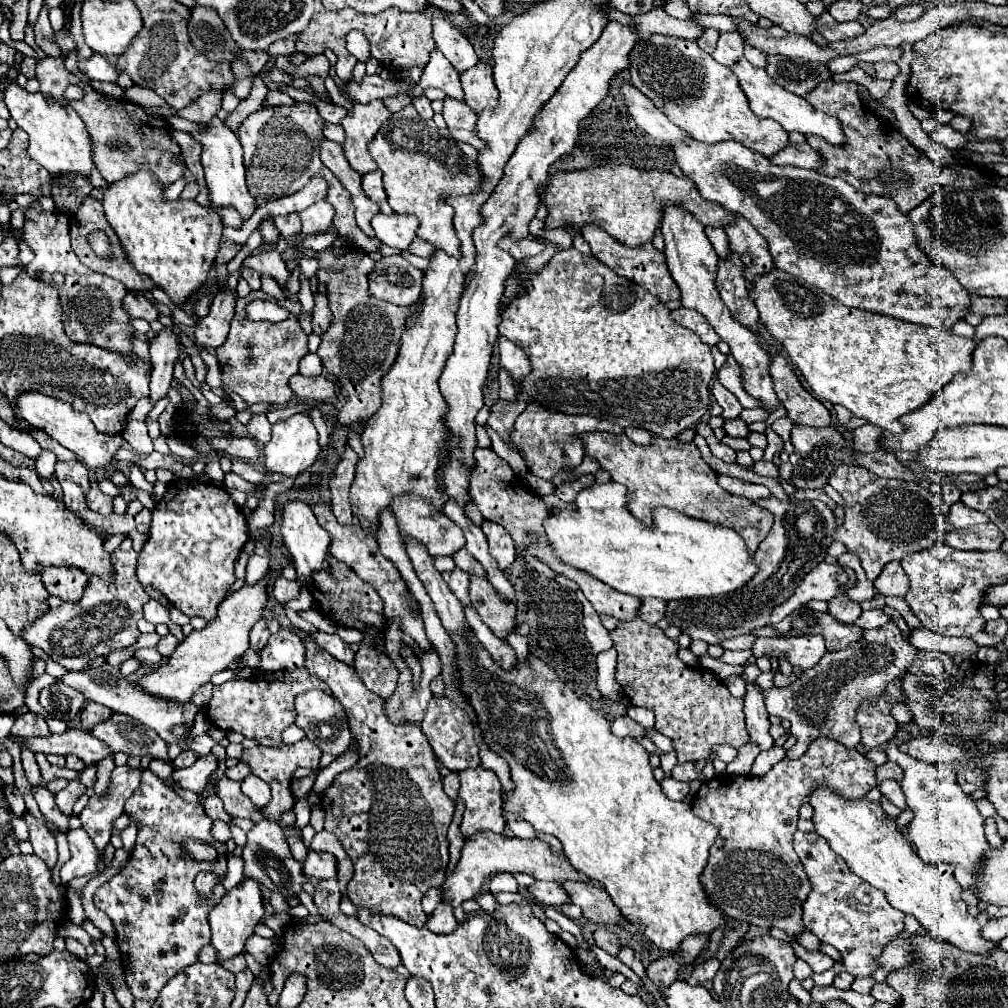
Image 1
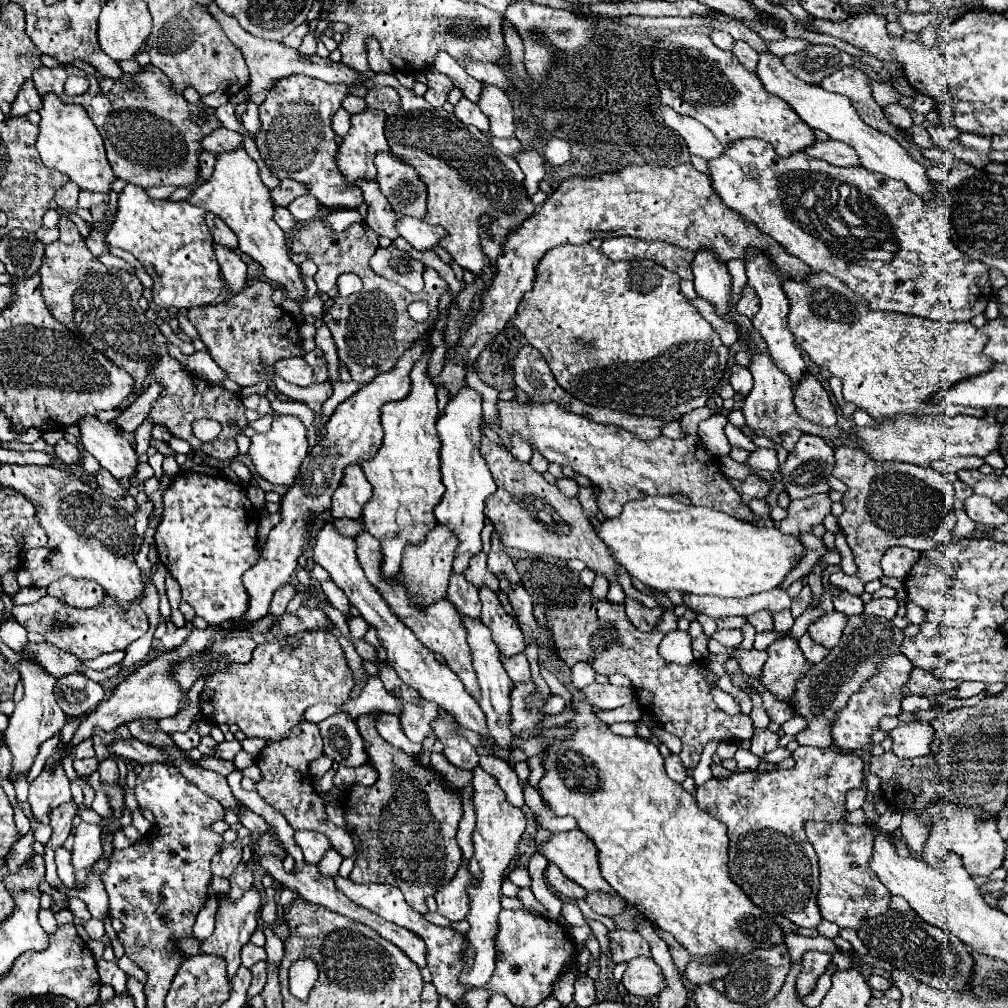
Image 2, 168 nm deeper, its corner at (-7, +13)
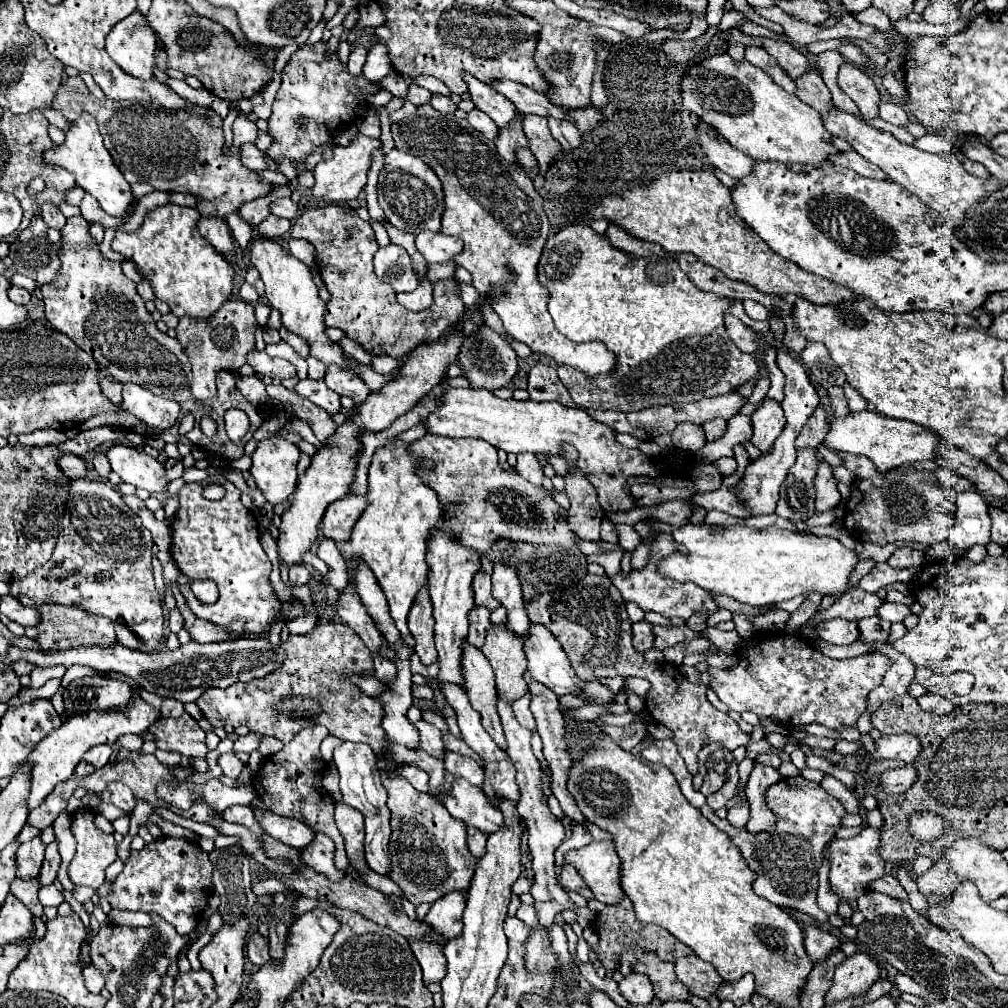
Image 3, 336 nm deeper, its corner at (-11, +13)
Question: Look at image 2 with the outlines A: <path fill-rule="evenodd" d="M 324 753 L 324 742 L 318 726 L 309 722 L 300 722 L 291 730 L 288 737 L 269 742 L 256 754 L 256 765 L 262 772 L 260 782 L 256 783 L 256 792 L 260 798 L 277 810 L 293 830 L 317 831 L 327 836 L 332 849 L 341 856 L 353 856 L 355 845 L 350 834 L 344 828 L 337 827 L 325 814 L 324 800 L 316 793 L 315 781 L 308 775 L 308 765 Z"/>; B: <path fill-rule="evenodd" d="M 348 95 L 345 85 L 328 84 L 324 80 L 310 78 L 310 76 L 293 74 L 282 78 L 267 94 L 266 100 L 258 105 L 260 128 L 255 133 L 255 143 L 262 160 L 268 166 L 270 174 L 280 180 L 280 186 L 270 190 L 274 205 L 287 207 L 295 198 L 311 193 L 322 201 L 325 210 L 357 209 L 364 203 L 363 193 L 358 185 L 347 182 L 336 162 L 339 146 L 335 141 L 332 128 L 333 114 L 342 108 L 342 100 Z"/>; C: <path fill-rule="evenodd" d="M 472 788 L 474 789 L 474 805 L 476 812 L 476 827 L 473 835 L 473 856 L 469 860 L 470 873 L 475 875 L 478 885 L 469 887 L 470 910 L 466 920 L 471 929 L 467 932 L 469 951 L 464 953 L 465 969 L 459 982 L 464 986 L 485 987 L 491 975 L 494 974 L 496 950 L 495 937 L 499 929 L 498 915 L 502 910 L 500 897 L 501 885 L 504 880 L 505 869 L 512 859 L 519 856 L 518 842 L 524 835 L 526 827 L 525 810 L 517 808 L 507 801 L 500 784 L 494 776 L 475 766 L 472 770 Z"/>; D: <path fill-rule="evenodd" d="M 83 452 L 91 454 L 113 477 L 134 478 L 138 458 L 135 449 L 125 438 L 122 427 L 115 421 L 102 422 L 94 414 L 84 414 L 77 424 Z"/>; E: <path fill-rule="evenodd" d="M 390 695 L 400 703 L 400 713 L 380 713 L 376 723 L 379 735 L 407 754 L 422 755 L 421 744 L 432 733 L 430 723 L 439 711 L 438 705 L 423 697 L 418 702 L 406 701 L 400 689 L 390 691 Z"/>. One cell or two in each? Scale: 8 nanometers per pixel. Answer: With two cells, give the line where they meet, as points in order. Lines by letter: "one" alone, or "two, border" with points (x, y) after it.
A: one
B: two, border (280, 181), (287, 177), (302, 181), (309, 187), (309, 192)
C: one
D: one
E: two, border (399, 715), (398, 719), (402, 731), (412, 741), (420, 745)

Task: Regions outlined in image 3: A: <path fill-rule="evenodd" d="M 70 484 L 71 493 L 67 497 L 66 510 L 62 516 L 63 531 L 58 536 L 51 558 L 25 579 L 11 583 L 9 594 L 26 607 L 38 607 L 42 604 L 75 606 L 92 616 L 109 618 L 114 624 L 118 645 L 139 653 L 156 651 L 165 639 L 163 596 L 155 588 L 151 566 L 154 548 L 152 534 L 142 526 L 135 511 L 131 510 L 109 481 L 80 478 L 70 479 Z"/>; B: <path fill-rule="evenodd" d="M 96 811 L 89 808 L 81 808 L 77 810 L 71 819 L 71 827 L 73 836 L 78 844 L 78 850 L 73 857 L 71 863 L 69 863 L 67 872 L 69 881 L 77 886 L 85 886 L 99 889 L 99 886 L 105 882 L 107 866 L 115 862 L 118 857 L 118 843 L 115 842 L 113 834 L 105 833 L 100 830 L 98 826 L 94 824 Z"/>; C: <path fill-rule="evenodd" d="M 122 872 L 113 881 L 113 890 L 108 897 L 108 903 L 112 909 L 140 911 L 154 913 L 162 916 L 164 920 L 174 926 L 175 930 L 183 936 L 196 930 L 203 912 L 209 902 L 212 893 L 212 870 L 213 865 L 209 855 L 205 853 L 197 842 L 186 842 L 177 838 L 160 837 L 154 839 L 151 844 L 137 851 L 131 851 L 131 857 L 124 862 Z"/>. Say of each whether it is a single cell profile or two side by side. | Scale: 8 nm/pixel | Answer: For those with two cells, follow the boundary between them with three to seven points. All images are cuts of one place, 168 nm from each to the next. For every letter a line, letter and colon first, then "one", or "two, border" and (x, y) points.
A: one
B: one
C: one

